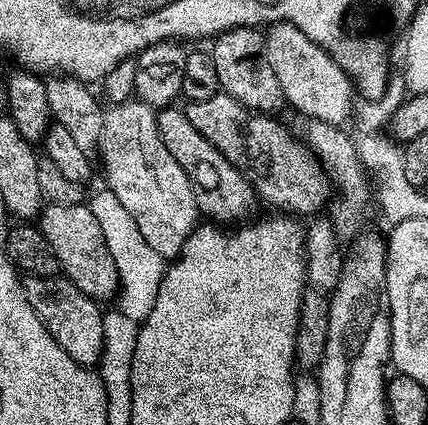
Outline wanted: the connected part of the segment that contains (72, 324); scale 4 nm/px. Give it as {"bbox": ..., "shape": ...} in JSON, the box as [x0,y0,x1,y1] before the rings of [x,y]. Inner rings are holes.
{"bbox":[22,276,103,366],"shape":[[[27,276],[22,281],[23,293],[33,306],[37,318],[47,327],[49,334],[73,358],[84,366],[95,366],[103,353],[103,312],[96,301],[91,300],[66,278],[53,276]]]}

